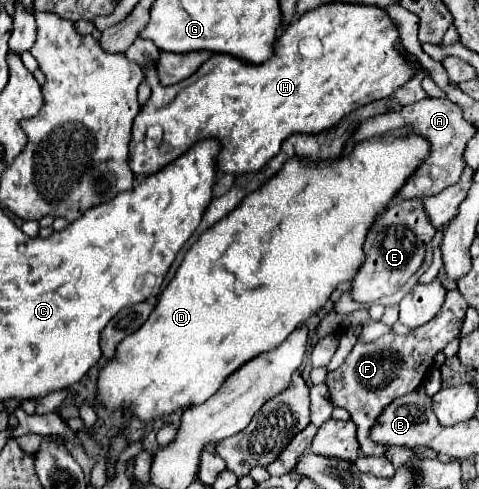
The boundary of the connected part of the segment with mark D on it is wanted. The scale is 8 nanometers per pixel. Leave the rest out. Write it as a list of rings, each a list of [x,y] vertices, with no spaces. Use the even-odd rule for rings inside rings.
[[[387,133],[387,137],[379,137],[379,139],[373,137],[373,141],[363,141],[361,145],[355,145],[351,155],[345,153],[343,157],[333,161],[333,165],[321,165],[321,169],[317,169],[315,165],[313,165],[313,169],[305,169],[305,165],[297,165],[297,161],[289,161],[289,165],[283,165],[281,173],[277,173],[273,177],[273,181],[267,181],[267,185],[261,187],[257,193],[251,193],[249,197],[245,197],[241,201],[241,205],[229,213],[229,217],[223,217],[221,221],[217,221],[189,249],[189,253],[185,255],[185,261],[177,269],[173,281],[163,291],[165,295],[161,293],[159,303],[151,311],[149,319],[141,325],[141,329],[137,329],[133,335],[125,337],[117,345],[113,359],[107,361],[105,367],[99,371],[97,407],[107,409],[109,413],[129,411],[133,417],[137,417],[139,421],[145,421],[145,423],[155,421],[155,419],[165,421],[169,415],[181,413],[191,405],[201,405],[203,401],[213,397],[219,391],[219,387],[225,383],[225,379],[233,371],[237,371],[241,365],[251,361],[253,357],[277,349],[289,337],[289,333],[295,331],[295,327],[299,327],[303,321],[307,321],[315,311],[319,311],[325,305],[325,301],[331,297],[333,289],[339,283],[353,279],[353,273],[357,273],[357,265],[361,265],[363,241],[367,237],[369,225],[373,225],[373,221],[377,219],[377,213],[381,213],[393,201],[397,189],[401,189],[401,185],[405,185],[409,173],[413,173],[413,169],[417,169],[417,161],[421,161],[421,157],[425,157],[425,153],[429,153],[429,145],[425,145],[425,139],[417,137],[415,133]]]

